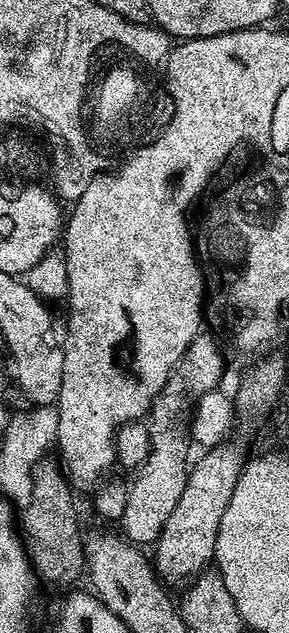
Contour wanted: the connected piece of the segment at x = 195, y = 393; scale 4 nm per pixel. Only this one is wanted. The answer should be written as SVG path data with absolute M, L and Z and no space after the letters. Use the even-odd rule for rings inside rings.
M199 334L186 347L180 362L170 372L168 382L164 382L160 394L150 404L150 457L137 469L135 476L138 477L135 478L134 484L129 485L128 502L124 506L120 521L121 535L129 540L131 545L153 545L164 530L164 522L168 522L172 510L176 510L176 502L180 502L180 494L184 494L186 474L192 467L191 417L195 404L202 395L221 385L222 371L225 368L226 360L222 357L217 342L206 334Z

